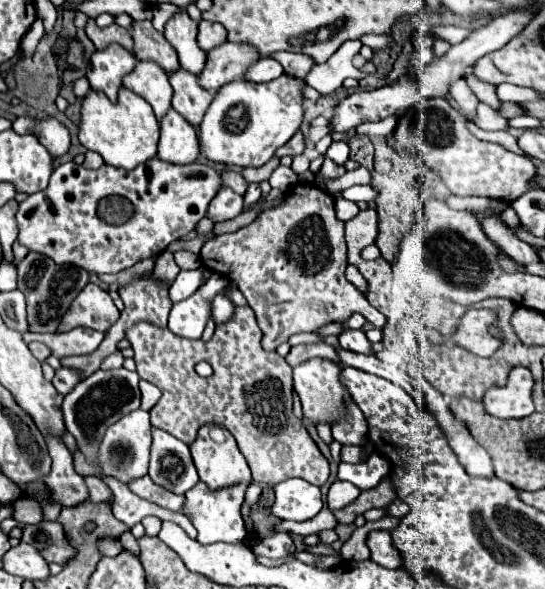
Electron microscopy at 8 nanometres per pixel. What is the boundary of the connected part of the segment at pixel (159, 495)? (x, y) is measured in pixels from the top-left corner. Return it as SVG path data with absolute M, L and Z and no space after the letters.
M147 475L147 477L141 477L141 479L137 479L137 481L133 481L133 483L129 485L129 489L131 489L133 493L137 493L139 497L149 499L149 501L153 501L153 503L157 503L157 505L169 509L169 511L181 513L181 509L183 509L185 497L175 495L175 493L171 493L171 491L167 491L167 489L163 489L163 487L159 487L159 485L155 485L149 475Z

